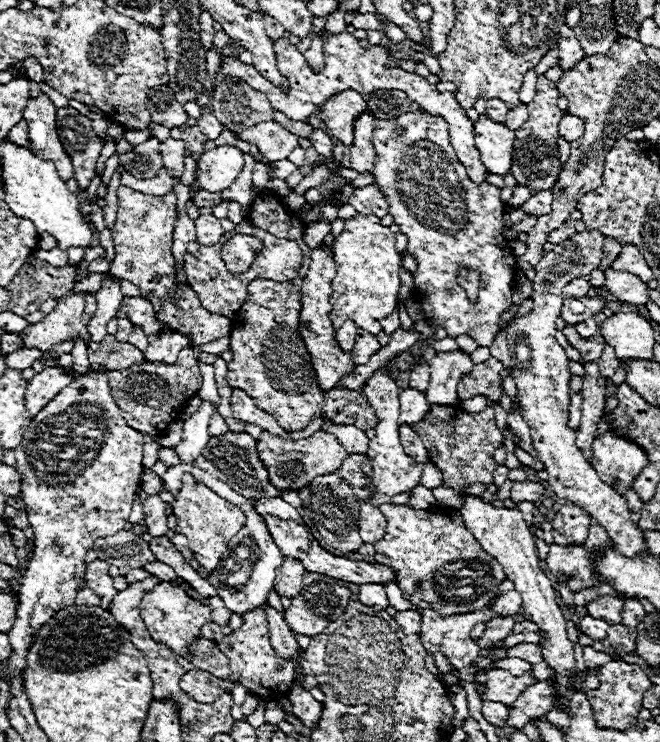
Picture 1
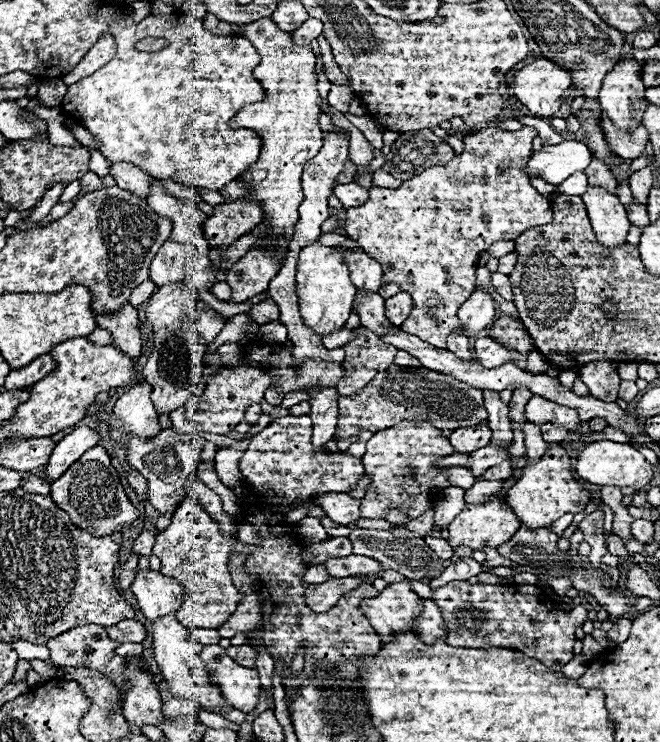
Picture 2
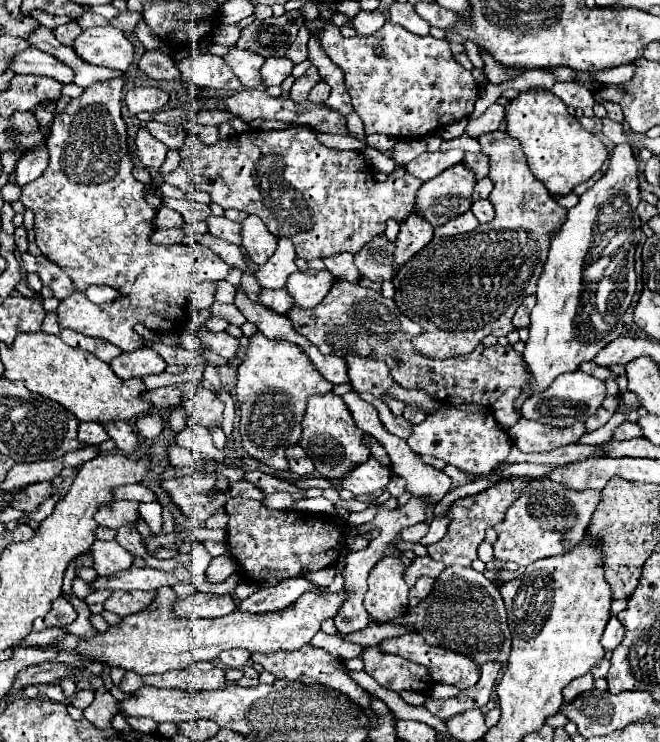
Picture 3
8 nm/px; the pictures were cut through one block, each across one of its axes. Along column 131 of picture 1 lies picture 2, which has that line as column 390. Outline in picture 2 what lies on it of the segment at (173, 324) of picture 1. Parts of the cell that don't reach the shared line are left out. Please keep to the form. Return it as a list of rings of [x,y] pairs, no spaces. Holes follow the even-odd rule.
[[[484,126],[476,134],[466,134],[462,138],[464,152],[454,156],[448,164],[432,166],[416,178],[406,180],[400,188],[370,188],[368,200],[346,212],[346,234],[358,240],[364,252],[382,266],[386,284],[396,282],[414,298],[414,310],[400,326],[402,332],[414,334],[436,348],[446,348],[446,336],[450,332],[462,332],[456,312],[476,288],[474,274],[480,254],[494,242],[516,240],[516,234],[552,222],[548,198],[530,186],[526,174],[526,160],[534,138],[536,128],[530,126],[524,126],[518,132]]]

